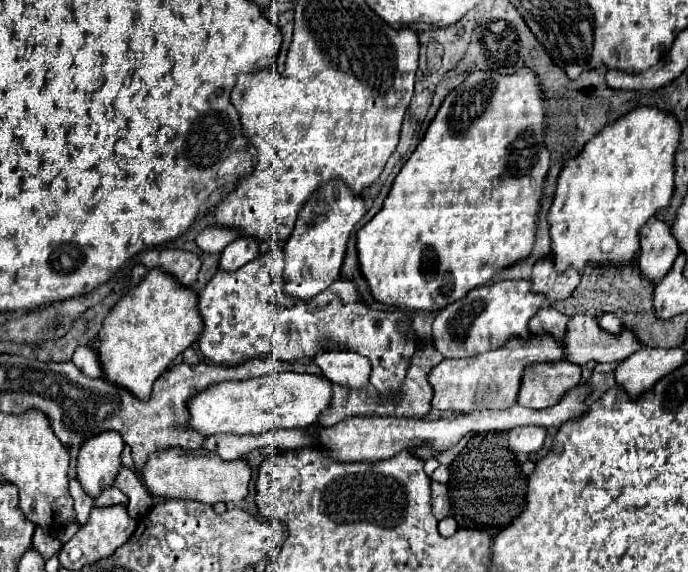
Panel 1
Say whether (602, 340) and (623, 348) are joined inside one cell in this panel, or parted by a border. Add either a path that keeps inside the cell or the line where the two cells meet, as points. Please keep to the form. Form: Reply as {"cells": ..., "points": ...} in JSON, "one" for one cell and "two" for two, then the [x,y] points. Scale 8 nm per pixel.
{"cells":"one","points":[[616,345]]}

